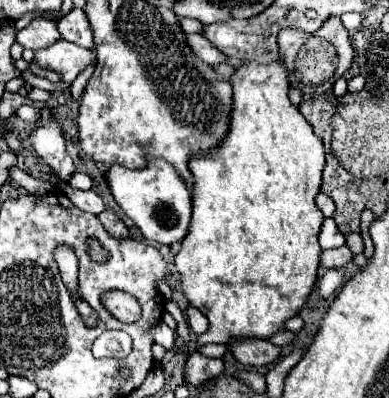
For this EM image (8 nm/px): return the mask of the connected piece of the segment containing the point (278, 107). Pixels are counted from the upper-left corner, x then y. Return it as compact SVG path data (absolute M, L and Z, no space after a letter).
M243 58L243 64L235 68L233 76L229 78L233 86L233 106L229 116L229 132L219 142L217 148L207 152L205 156L191 156L189 158L189 170L193 176L193 216L189 224L187 236L181 240L181 250L175 256L175 266L181 272L181 288L195 308L199 308L207 320L209 330L203 337L197 337L196 345L206 343L227 344L231 338L269 338L277 330L283 330L283 322L291 316L295 316L301 306L305 304L315 280L317 280L317 266L319 266L319 254L321 246L317 242L317 234L323 222L323 212L315 206L315 194L321 186L321 172L325 166L325 150L319 136L315 136L311 124L303 118L303 114L291 104L289 100L289 72L285 68L283 58L277 58L269 64L259 64L255 60Z

